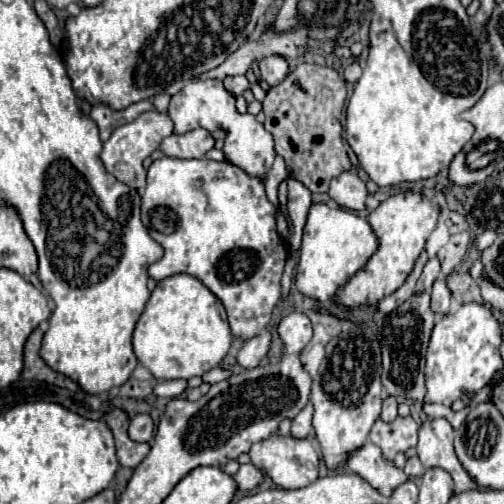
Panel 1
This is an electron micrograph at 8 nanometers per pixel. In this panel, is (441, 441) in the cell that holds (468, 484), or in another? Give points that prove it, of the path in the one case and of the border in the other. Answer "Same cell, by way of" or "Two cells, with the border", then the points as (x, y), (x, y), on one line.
Same cell, by way of (452, 463)

